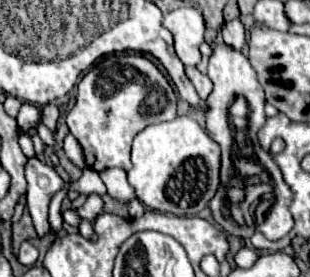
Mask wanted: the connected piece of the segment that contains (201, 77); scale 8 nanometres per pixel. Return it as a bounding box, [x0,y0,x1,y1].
[185,67,213,99]

